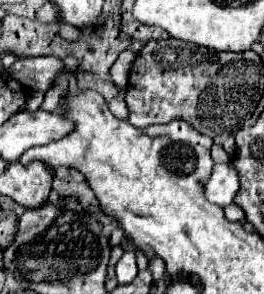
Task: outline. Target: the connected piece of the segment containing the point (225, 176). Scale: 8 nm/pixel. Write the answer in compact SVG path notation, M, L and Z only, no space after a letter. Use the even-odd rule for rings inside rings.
M230 162L214 164L212 176L204 188L206 200L218 206L226 206L234 200L236 192L238 192L238 176L232 164Z

